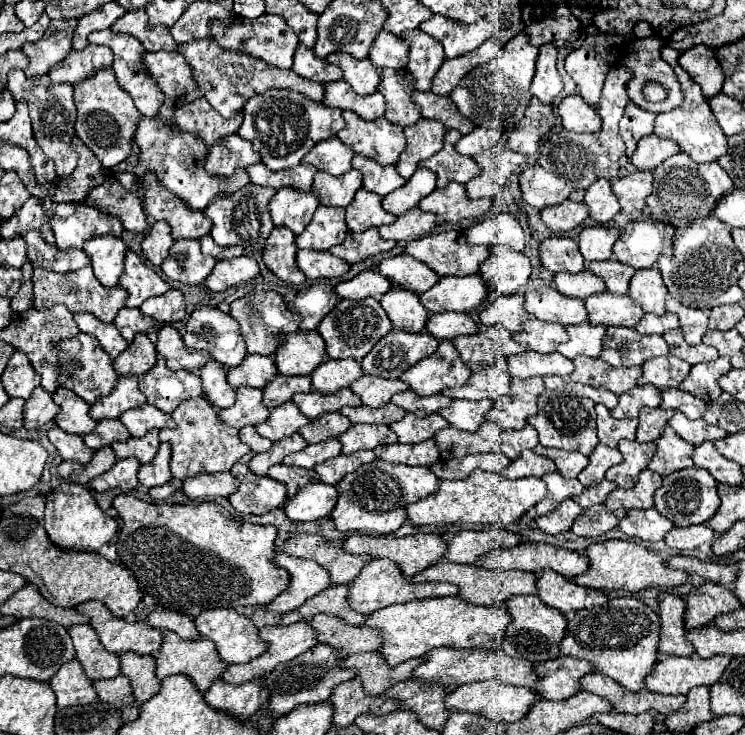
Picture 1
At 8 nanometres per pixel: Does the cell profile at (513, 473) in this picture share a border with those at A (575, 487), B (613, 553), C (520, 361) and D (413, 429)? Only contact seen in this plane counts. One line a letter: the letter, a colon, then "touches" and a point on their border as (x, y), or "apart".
A: touches (548, 473)
B: apart
C: apart
D: apart

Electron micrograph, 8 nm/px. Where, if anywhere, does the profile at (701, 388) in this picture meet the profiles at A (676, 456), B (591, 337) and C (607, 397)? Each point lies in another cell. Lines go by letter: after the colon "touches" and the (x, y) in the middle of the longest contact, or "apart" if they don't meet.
A: apart
B: apart
C: apart

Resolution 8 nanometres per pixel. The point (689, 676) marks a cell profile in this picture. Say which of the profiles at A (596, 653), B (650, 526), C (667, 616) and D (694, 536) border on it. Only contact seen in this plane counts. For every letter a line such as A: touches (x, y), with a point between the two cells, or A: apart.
A: touches (650, 673)
B: apart
C: touches (678, 656)
D: apart

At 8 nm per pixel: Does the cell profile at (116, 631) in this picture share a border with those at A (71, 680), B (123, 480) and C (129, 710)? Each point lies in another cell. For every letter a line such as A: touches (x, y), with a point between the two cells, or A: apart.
A: apart
B: apart
C: apart

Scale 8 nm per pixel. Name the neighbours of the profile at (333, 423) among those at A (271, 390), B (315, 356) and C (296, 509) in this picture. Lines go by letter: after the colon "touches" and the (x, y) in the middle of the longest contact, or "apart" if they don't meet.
A: apart
B: apart
C: apart

